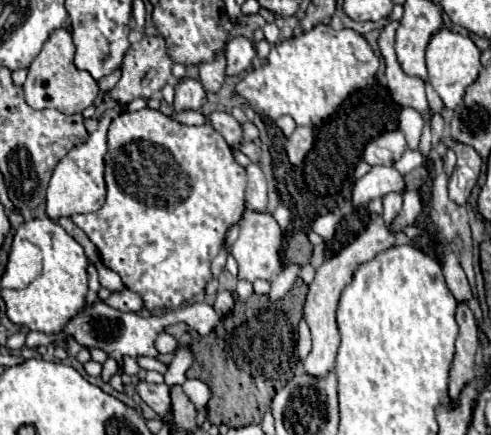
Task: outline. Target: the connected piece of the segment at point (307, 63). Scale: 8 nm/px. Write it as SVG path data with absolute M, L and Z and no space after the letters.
M316 25L312 31L272 45L268 65L252 69L236 85L236 91L258 111L270 119L290 115L296 125L320 125L326 117L336 113L340 105L360 89L376 83L380 57L372 51L368 41L352 29L332 29L330 25Z

